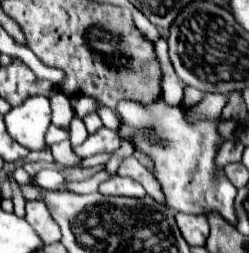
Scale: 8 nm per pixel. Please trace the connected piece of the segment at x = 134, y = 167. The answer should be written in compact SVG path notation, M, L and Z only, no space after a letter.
M129 156L123 160L123 164L117 168L116 175L129 176L129 178L135 178L139 184L143 184L143 188L147 190L147 194L151 198L155 198L157 202L163 202L163 192L161 192L161 186L157 184L157 180L149 174L149 170L135 158L135 156Z

